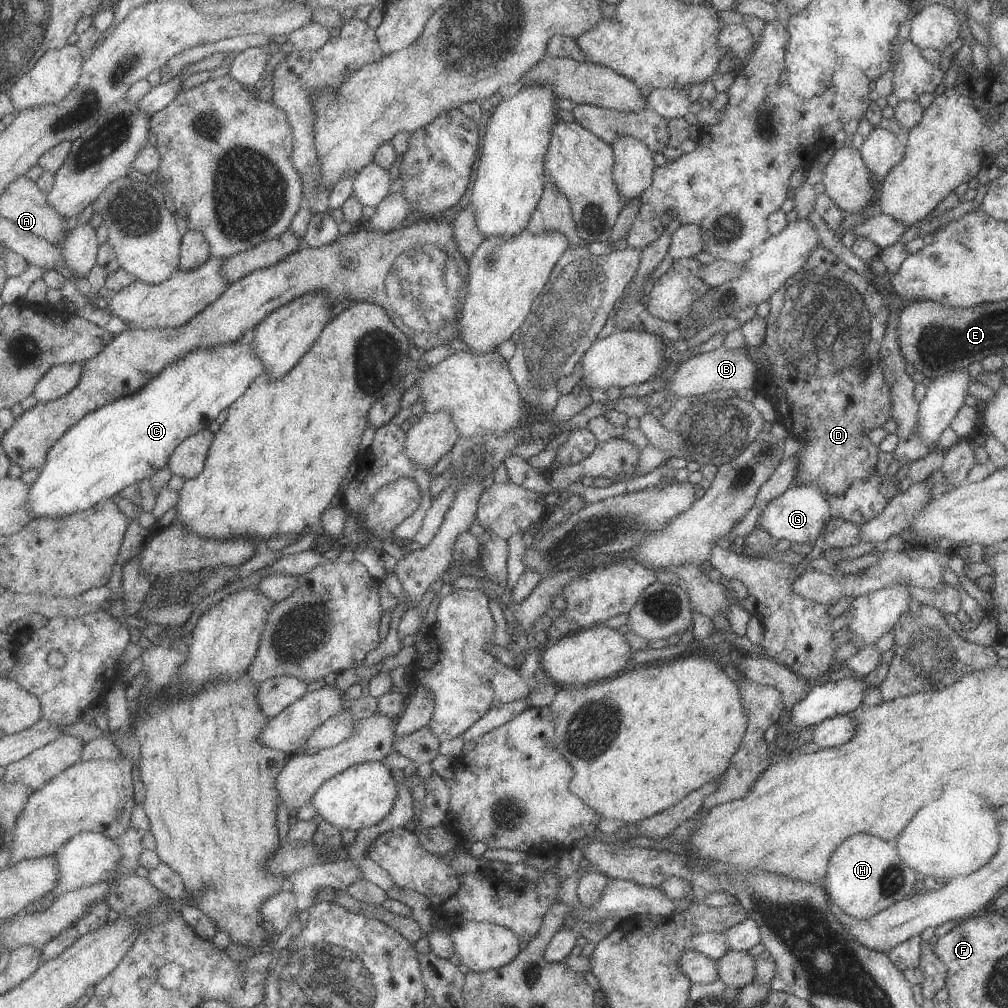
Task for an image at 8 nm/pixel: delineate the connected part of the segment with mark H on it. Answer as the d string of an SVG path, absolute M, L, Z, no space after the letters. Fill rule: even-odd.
M856 834L848 838L830 858L830 868L822 881L830 902L839 906L847 915L857 919L869 919L895 902L909 898L916 891L916 871L910 868L896 852L894 844Z

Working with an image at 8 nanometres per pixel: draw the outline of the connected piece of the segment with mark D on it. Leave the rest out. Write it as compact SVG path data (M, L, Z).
M818 246L810 254L805 262L804 268L801 268L794 276L788 280L769 298L771 311L766 317L767 331L764 339L764 345L761 348L752 349L746 346L751 357L759 366L759 377L757 378L756 392L762 392L768 400L771 401L777 411L777 420L784 425L788 432L794 435L803 443L802 449L796 454L800 462L797 468L797 482L818 483L826 488L829 495L841 495L848 490L852 483L857 480L869 479L876 472L876 463L878 462L878 445L875 445L864 430L882 427L889 418L893 416L891 390L883 375L883 360L881 357L882 340L884 338L887 322L889 321L889 308L885 296L878 290L876 284L868 277L861 275L854 268L850 268L843 260L840 260L832 251L825 247Z

